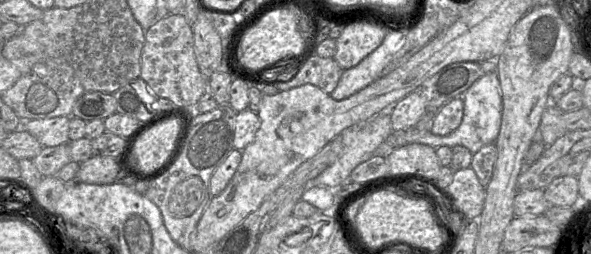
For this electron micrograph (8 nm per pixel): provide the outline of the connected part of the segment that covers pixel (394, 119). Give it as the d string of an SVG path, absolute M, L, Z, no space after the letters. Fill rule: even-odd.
M415 91L391 107L391 124L393 131L403 131L414 127L426 113L423 97Z

